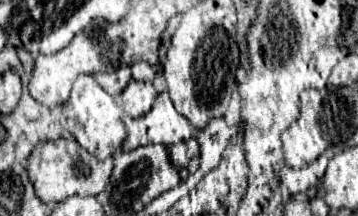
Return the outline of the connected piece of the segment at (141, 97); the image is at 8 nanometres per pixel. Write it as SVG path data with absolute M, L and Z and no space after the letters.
M132 80L126 90L122 92L122 102L124 102L124 110L128 116L132 118L138 118L138 116L144 116L150 112L152 108L152 102L156 98L156 90L150 82L138 82L138 80Z

